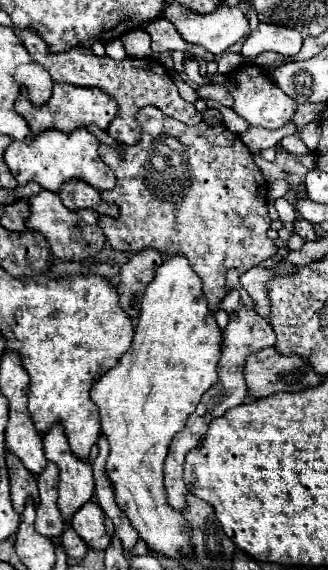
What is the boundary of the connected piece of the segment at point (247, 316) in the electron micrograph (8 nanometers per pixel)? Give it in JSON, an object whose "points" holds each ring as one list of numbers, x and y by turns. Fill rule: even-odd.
{"points":[[240,300,236,312,230,314,228,326,224,330,224,350,222,350,222,358,220,358,220,364,218,364,220,380,202,396,202,402,198,404,198,408,188,416,188,422,184,426,184,430,174,436,174,440,170,444,170,450,168,450,168,456,166,456,166,462,164,462,164,472,166,472,164,486,166,486,166,494,168,494,168,504,176,512,184,512,186,494,188,494,188,488,182,482,182,468,184,468,186,454,200,444,202,436,208,432,208,424,210,424,212,418,222,416,226,410,236,408,246,400,246,382,244,382,246,358,252,352,260,352,260,348,270,348,274,344,276,344,276,334,274,334,272,326,268,324,268,320,262,318,256,310,244,306,244,302]]}

